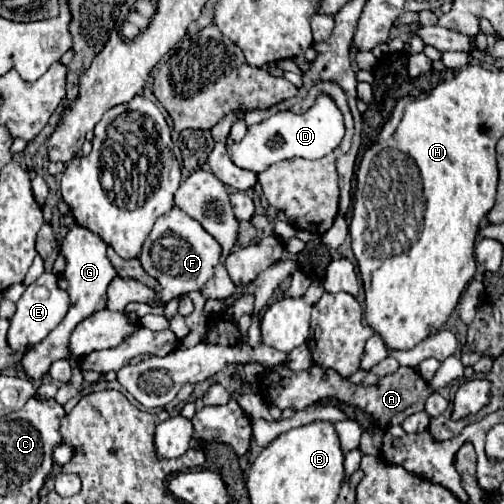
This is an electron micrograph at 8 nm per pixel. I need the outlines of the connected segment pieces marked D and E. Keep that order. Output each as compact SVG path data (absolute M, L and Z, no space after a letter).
M320 95L316 105L308 109L302 115L294 115L290 111L280 111L278 115L272 115L270 119L254 125L248 129L246 137L240 143L230 145L230 157L232 161L242 167L250 169L254 173L266 171L272 163L292 159L292 157L304 157L304 159L320 159L328 153L332 153L344 137L344 125L342 125L342 113L334 105L334 101L328 95Z
M42 273L32 285L26 287L24 295L16 303L16 313L10 319L8 343L12 349L24 349L28 345L40 343L66 315L70 307L70 295L58 287L58 277L54 273Z

